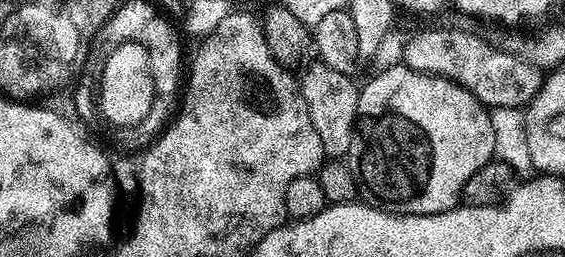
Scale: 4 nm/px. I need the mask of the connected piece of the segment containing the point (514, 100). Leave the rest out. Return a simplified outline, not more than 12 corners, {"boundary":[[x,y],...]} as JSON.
{"boundary":[[424,29],[403,64],[489,110],[523,110],[541,70],[464,29]]}

